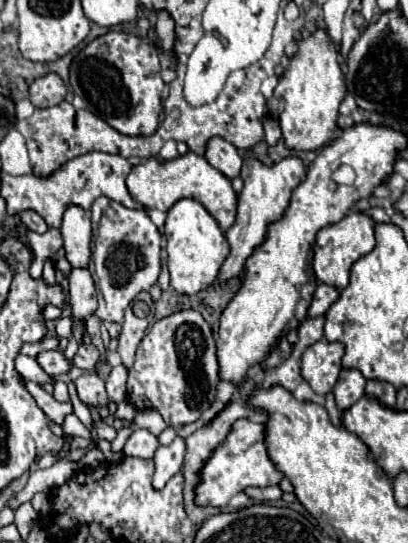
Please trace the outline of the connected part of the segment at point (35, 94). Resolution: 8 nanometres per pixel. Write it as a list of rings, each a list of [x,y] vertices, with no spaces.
[[[47,73],[43,79],[37,79],[35,83],[31,83],[29,93],[31,93],[31,103],[37,109],[45,109],[45,107],[53,107],[61,103],[65,99],[67,89],[59,75]]]

